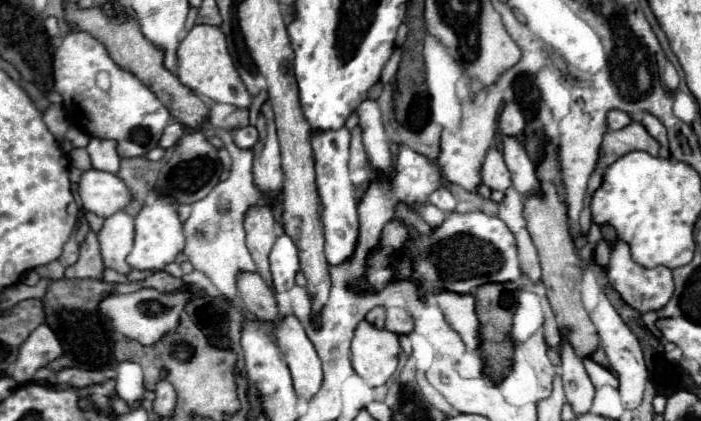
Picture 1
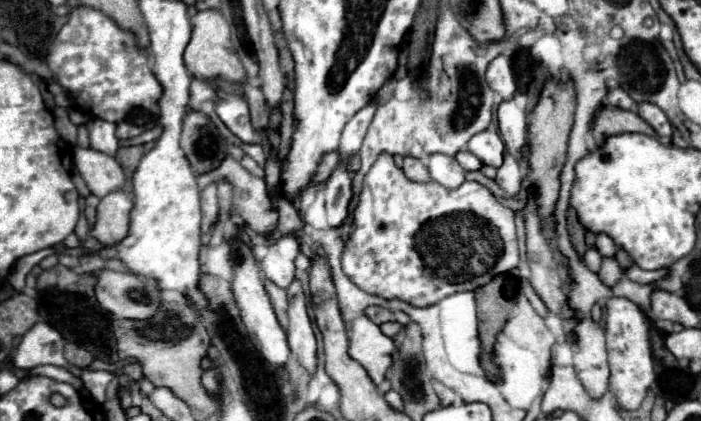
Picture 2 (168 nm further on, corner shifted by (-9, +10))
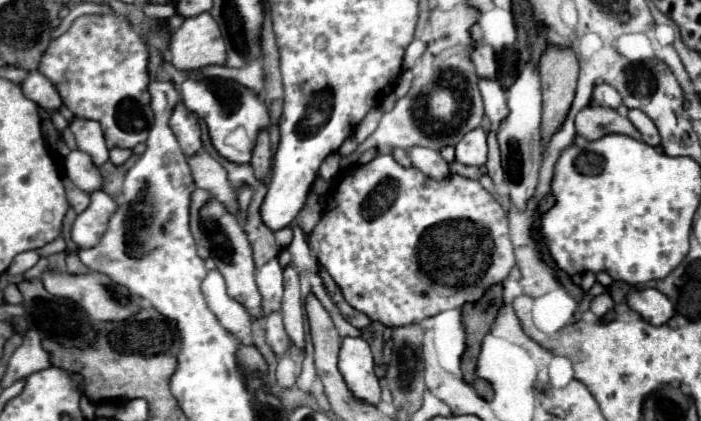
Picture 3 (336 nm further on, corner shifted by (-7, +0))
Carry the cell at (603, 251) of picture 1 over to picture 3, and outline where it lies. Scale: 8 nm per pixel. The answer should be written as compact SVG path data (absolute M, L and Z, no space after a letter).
M604 288L604 292L600 294L600 296L596 296L594 300L592 300L592 304L590 304L590 310L598 316L598 318L602 318L610 308L614 306L614 300L612 300L612 294L608 292L608 288Z

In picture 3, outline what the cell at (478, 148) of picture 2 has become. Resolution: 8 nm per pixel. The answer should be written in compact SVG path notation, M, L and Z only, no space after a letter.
M476 128L468 132L456 146L456 160L466 166L484 166L488 160L488 144L486 132Z

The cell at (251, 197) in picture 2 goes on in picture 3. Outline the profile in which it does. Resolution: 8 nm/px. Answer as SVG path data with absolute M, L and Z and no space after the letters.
M200 152L192 158L188 158L194 184L202 190L208 190L210 196L218 202L222 202L230 212L234 212L234 202L238 198L234 186L228 180L228 172L224 166L212 158L208 152Z

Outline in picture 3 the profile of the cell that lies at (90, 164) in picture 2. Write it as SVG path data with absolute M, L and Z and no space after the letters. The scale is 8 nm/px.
M74 150L64 158L64 172L66 176L82 190L82 192L96 192L102 190L102 174L100 170L92 164L92 158L86 152Z

